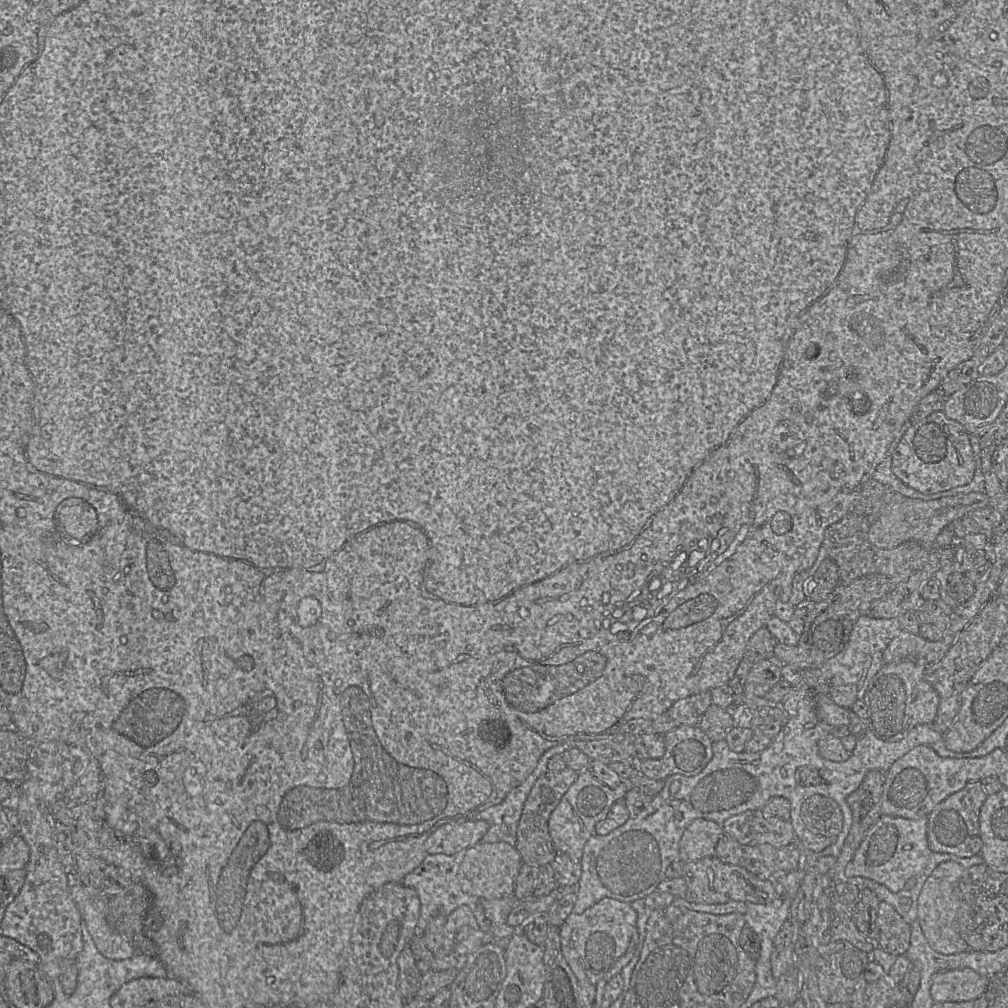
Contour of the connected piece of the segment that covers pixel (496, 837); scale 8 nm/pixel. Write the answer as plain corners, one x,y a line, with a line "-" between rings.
564,743
549,748
540,757
534,771
521,785
513,788
500,804
490,806
475,815
474,819
484,820
489,824
482,841
490,843
504,841
515,847
518,822
530,790
536,780
548,771
549,759
562,754
570,747
571,743

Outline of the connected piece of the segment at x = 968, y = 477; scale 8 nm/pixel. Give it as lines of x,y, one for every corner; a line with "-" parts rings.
942,410
933,412
905,432
893,453
891,469
903,483
923,494
933,494
966,485
972,481
976,469
968,432
959,422
949,419

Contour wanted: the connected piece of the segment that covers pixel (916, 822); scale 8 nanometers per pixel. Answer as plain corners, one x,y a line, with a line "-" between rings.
881,815
867,831
852,860
846,865
846,880
870,879
897,893
910,878
916,878
925,868
932,853
927,838
928,817
906,819

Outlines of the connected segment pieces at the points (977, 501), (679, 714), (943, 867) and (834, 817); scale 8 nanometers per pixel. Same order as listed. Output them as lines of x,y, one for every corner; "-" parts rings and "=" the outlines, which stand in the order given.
893,489
884,496
884,507
868,531
869,541
881,549
892,549
902,543
915,541
930,550
941,530
971,511
989,507
989,499
983,492
971,492
931,501
908,498
=
706,691
676,701
667,711
680,725
698,726
701,717
712,705
711,692
=
954,861
940,863
925,881
918,897
917,921
930,947
943,955
960,954
970,950
959,933
957,919
958,899
956,897
956,887
965,870
=
813,795
801,806
801,817
807,829
825,837
835,837
843,828
843,814
837,802
823,795

